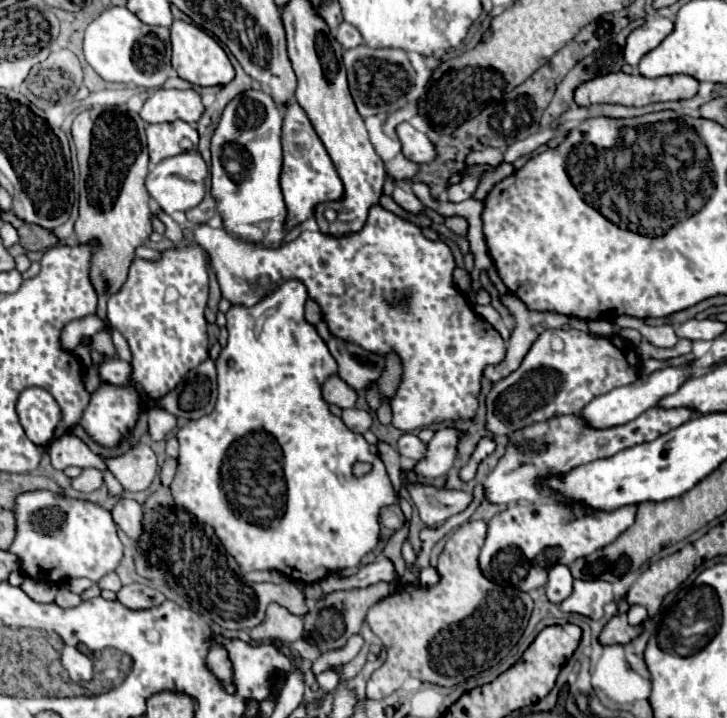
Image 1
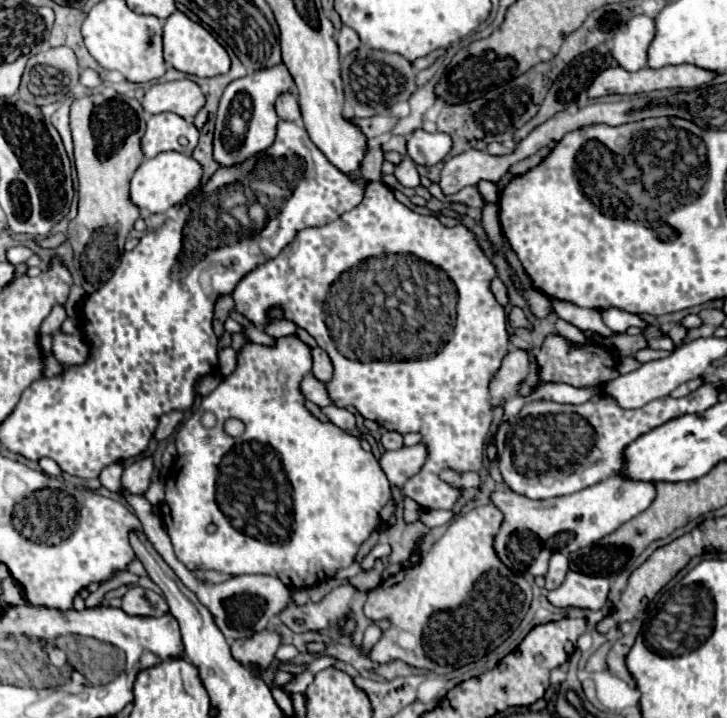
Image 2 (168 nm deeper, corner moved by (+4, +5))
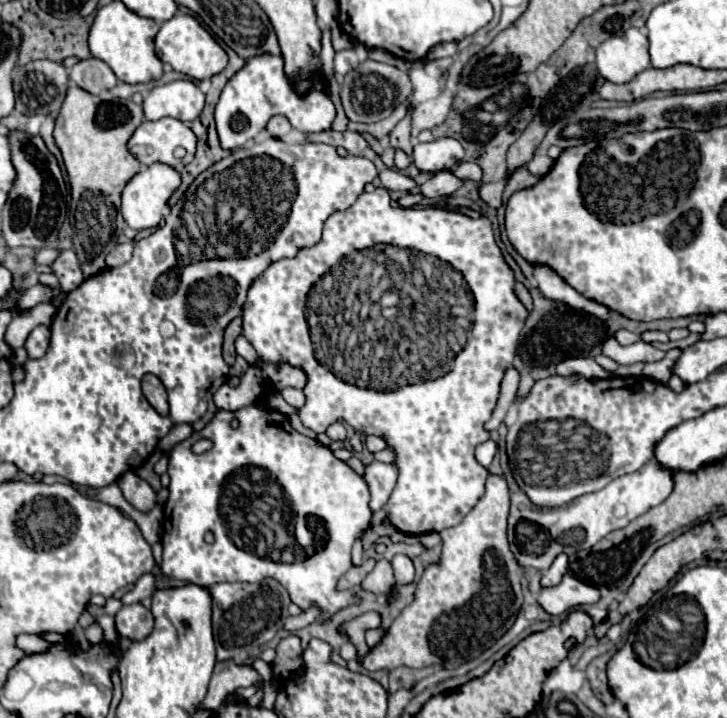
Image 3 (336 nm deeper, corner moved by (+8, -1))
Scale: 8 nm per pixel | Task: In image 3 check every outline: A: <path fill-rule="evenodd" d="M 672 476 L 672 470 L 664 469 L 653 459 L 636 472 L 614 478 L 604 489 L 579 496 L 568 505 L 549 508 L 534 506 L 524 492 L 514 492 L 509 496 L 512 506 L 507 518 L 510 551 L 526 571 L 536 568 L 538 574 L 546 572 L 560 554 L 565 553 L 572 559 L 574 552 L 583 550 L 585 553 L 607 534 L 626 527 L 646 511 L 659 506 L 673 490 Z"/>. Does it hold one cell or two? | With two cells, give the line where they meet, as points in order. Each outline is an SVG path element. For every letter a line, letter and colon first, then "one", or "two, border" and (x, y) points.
A: one

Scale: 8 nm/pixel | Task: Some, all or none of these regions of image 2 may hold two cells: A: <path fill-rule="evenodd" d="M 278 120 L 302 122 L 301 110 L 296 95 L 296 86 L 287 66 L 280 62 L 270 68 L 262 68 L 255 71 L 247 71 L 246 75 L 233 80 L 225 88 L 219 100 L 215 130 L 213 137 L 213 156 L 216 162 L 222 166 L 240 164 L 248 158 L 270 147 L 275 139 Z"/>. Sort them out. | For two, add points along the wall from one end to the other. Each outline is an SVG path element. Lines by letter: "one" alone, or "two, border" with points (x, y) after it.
A: two, border (295, 94), (283, 92), (275, 100), (274, 111), (278, 119)

